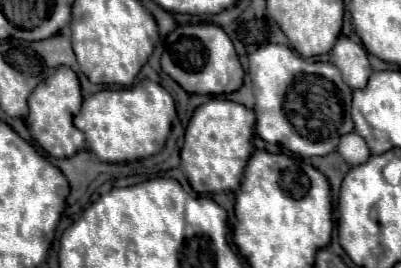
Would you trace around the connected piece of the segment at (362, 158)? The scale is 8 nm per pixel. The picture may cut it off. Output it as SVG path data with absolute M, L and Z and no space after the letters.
M351 132L351 134L345 134L339 142L339 148L337 152L341 154L341 158L351 164L351 166L357 166L357 164L363 164L367 162L367 158L371 156L367 144L363 142L363 138L357 134L357 132Z

